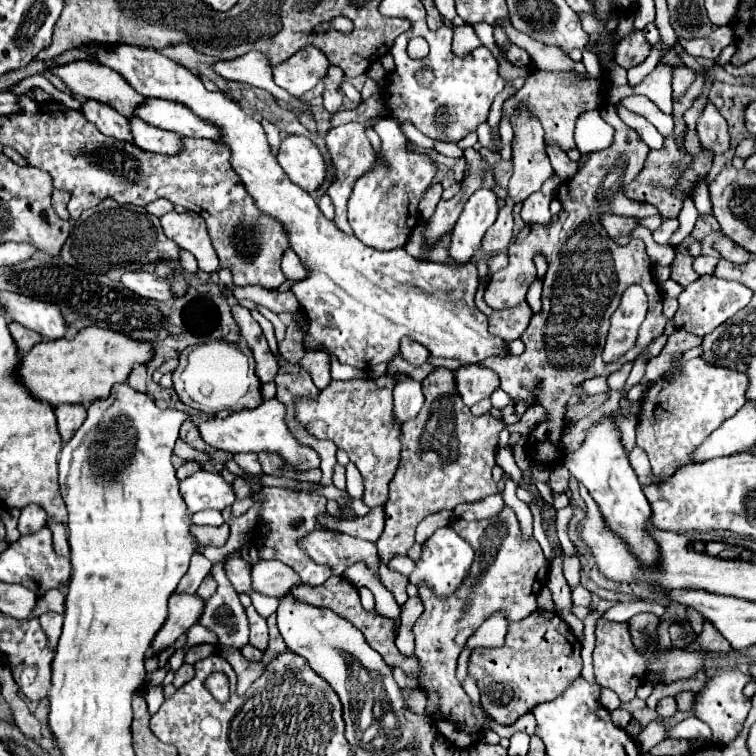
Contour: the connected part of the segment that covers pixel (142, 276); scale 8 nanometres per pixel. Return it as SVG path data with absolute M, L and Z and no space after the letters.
M126 271L120 277L120 281L124 287L128 287L130 291L134 291L136 295L140 295L144 299L166 301L172 297L170 283L166 279L152 275L152 273L146 273L146 271Z

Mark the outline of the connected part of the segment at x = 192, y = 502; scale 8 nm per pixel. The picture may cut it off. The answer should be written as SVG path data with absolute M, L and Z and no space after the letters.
M198 471L180 481L180 495L192 513L202 509L222 511L236 501L232 485L228 485L218 473Z

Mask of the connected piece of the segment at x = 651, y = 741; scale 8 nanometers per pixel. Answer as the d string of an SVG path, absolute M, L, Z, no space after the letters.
M650 721L638 735L640 741L640 749L642 753L646 753L650 747L654 747L656 743L660 743L666 737L666 729L662 721Z

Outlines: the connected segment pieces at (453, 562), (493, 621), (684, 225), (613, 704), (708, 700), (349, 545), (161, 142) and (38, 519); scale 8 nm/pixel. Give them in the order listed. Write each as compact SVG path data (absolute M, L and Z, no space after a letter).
M440 527L422 547L422 557L420 561L416 561L416 569L414 573L408 577L410 583L420 585L424 583L428 589L432 589L438 597L448 597L456 591L456 587L460 587L464 583L464 579L468 577L468 569L474 563L474 549L466 539L460 539L460 535L450 527Z
M504 615L490 617L486 625L482 625L466 643L468 649L474 647L500 647L504 643L504 635L508 629L508 621Z
M690 195L684 199L684 205L682 205L682 211L680 211L678 219L680 219L680 229L678 229L676 235L670 239L670 245L672 245L672 247L676 247L686 235L692 233L692 227L694 227L696 219L698 219L698 209L696 209L694 199L692 199Z
M600 687L600 703L602 703L608 711L614 711L614 709L618 709L620 699L618 699L618 695L616 695L614 691L610 691L610 689L606 689L606 687Z
M738 669L718 671L716 675L710 677L706 687L698 693L694 715L700 717L712 729L712 739L716 743L728 743L742 731L742 725L750 711L750 699L744 697L744 693L742 693L742 689L748 681L750 681L750 675L746 675Z
M316 529L298 541L298 547L314 561L332 569L332 575L344 575L354 563L366 563L366 567L378 575L378 551L372 541L350 537L342 531Z
M136 117L130 119L130 131L132 131L134 143L144 151L174 155L182 147L180 135L176 135L172 131L158 129L158 127L152 127L152 125L144 123L142 119L136 119Z
M28 505L22 509L20 521L18 521L18 531L22 535L30 535L34 531L40 531L46 525L46 515L44 509L38 505Z

